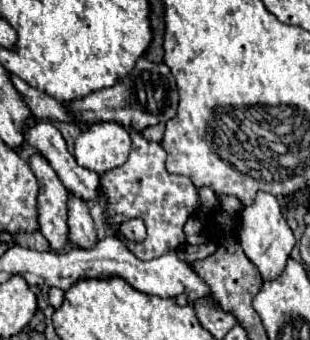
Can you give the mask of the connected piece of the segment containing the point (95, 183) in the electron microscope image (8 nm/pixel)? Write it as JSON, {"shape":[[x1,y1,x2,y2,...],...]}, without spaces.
{"shape":[[35,121,35,125,29,125,25,127,25,143,33,145,49,163,51,167,55,169,55,173,59,175,61,183,77,197,85,199,85,201,91,201,91,199,97,199,99,195,99,175,95,171,89,171,85,167,79,167,75,163,75,157,67,151,67,145,65,145,65,139,63,135,57,131,57,127,49,121]]}

